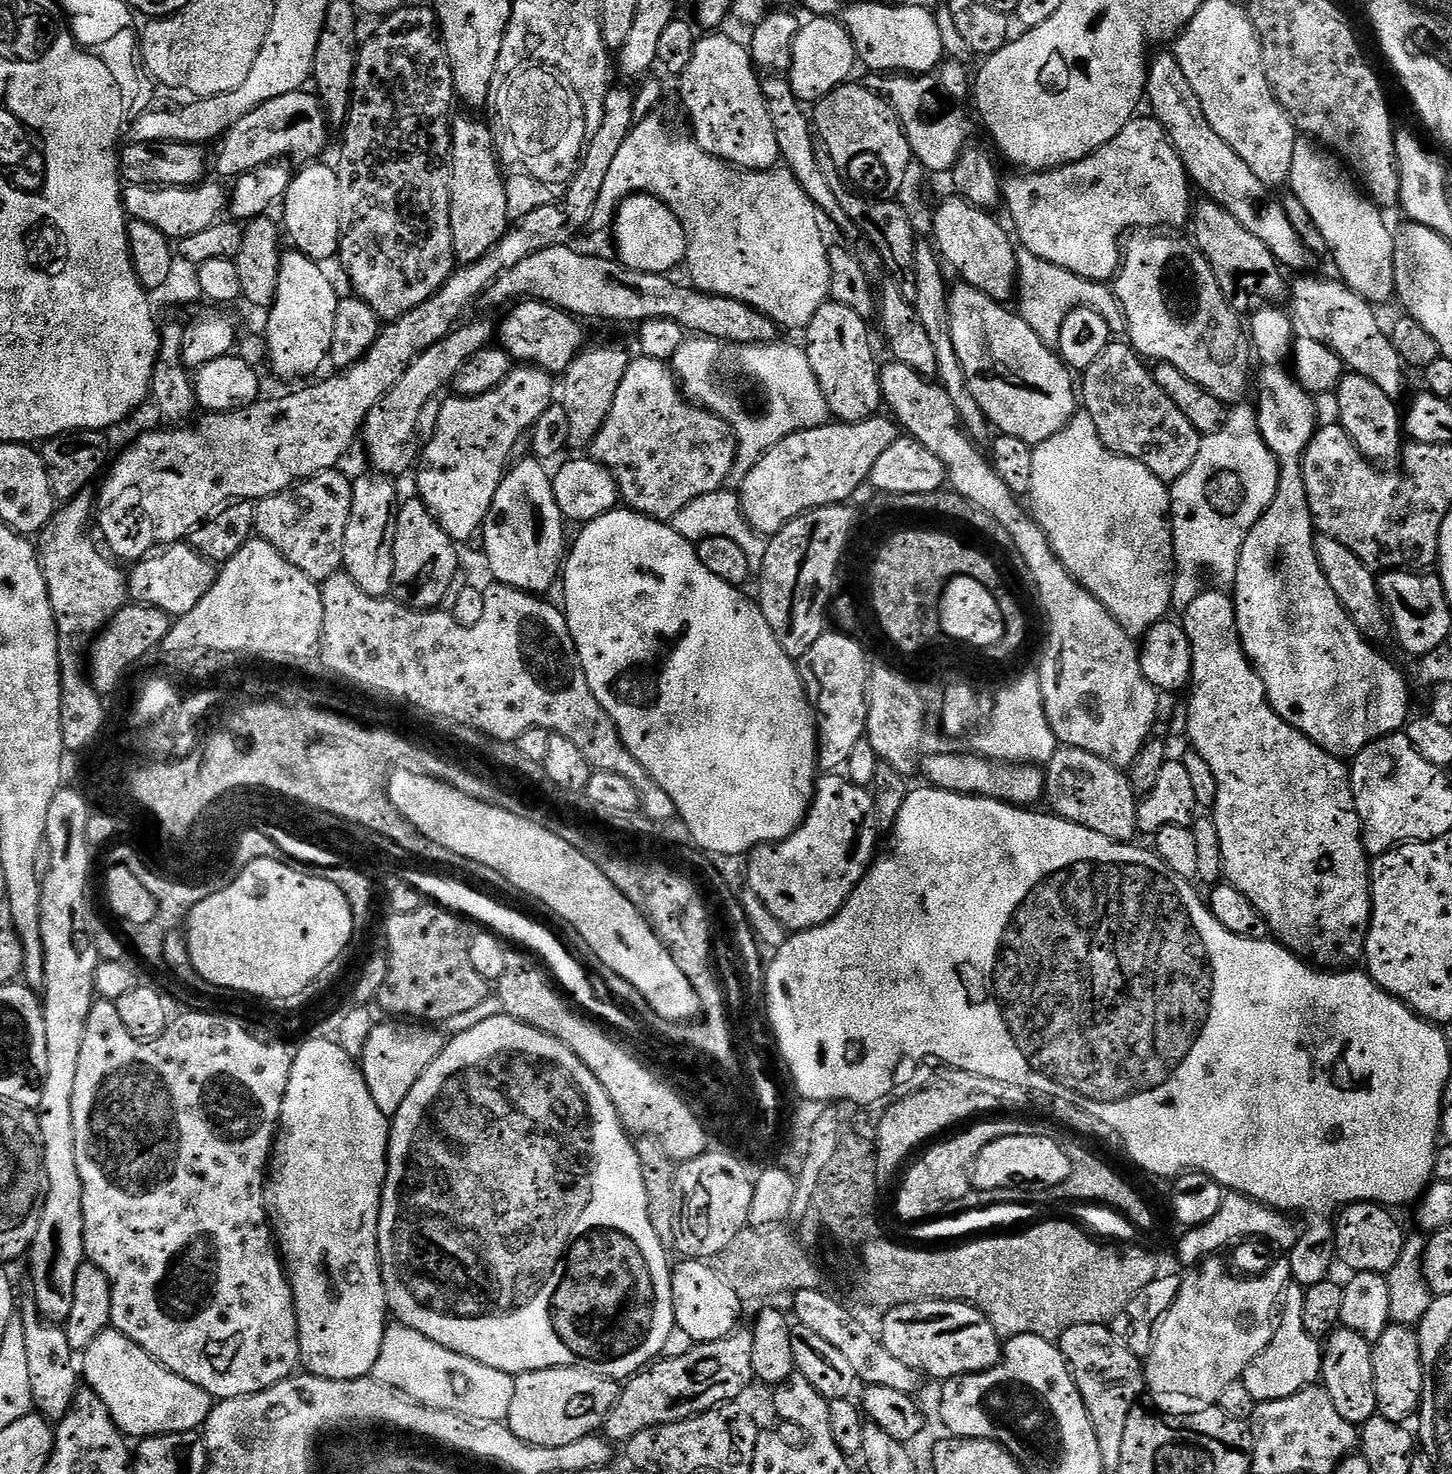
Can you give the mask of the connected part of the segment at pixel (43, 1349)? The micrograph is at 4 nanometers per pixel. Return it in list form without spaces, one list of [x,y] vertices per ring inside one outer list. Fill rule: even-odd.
[[[28,1302],[22,1309],[24,1317],[24,1329],[26,1330],[26,1359],[30,1366],[30,1394],[32,1395],[33,1409],[49,1422],[59,1422],[72,1408],[76,1401],[76,1389],[78,1387],[78,1364],[74,1359],[74,1353],[70,1342],[66,1338],[63,1327],[59,1323],[45,1320],[36,1309],[35,1303]]]

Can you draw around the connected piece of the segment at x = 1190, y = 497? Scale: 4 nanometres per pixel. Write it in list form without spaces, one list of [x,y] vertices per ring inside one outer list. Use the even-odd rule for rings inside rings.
[[[1240,402],[1227,413],[1219,432],[1209,432],[1198,446],[1198,458],[1194,466],[1170,485],[1172,510],[1172,554],[1174,575],[1172,578],[1172,608],[1183,610],[1198,598],[1209,586],[1228,590],[1235,585],[1238,558],[1250,530],[1262,518],[1262,514],[1274,502],[1278,490],[1280,467],[1276,465],[1276,455],[1266,446],[1256,425],[1256,409],[1251,403]]]

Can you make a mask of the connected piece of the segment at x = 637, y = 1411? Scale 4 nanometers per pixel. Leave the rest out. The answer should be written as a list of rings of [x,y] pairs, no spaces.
[[[737,1327],[726,1338],[709,1344],[689,1347],[689,1352],[681,1356],[672,1356],[669,1360],[660,1358],[651,1366],[639,1371],[619,1389],[616,1404],[608,1412],[602,1425],[602,1432],[609,1441],[627,1442],[642,1430],[650,1426],[662,1426],[670,1422],[682,1422],[691,1416],[702,1414],[720,1404],[730,1404],[741,1399],[740,1395],[754,1384],[752,1374],[752,1334],[747,1327]]]

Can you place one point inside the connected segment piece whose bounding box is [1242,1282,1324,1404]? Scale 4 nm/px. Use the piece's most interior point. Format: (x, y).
(1292, 1361)

